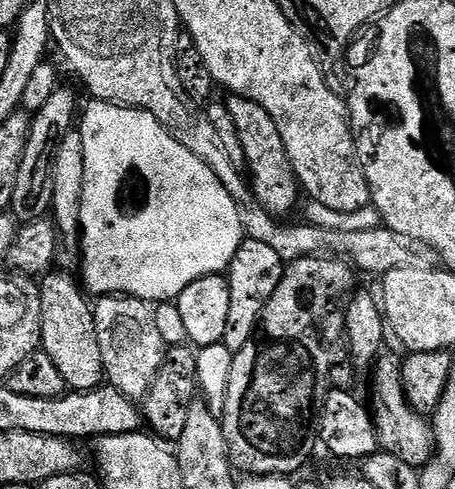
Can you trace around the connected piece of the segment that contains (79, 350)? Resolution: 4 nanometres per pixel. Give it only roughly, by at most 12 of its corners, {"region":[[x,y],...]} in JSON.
{"region":[[59,270],[39,282],[41,352],[73,392],[104,379],[94,311]]}

